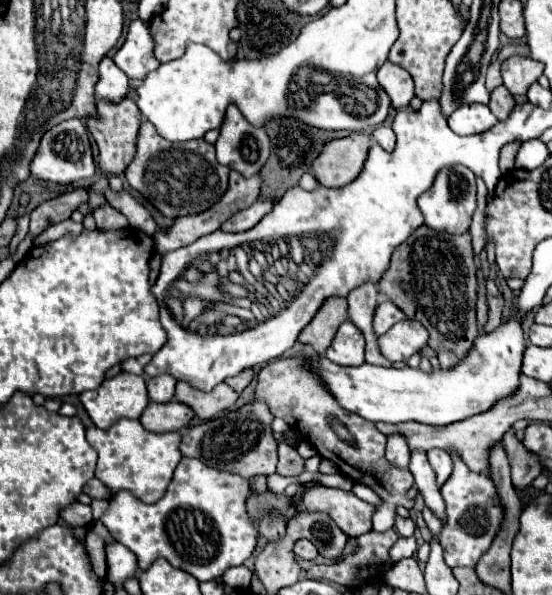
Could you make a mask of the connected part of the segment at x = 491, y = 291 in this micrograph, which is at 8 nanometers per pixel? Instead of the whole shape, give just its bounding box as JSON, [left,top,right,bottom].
[484,281,504,333]

